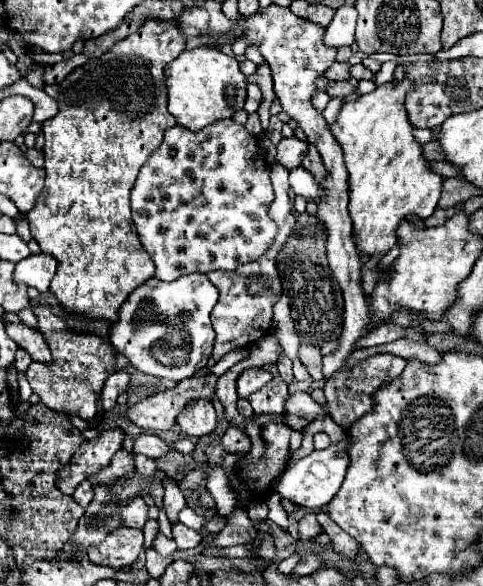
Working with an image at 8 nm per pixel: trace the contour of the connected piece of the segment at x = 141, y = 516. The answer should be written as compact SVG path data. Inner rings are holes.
M140 497L128 499L126 505L122 505L122 525L124 527L138 527L138 529L142 529L146 519L148 519L146 515L148 515L148 505Z

